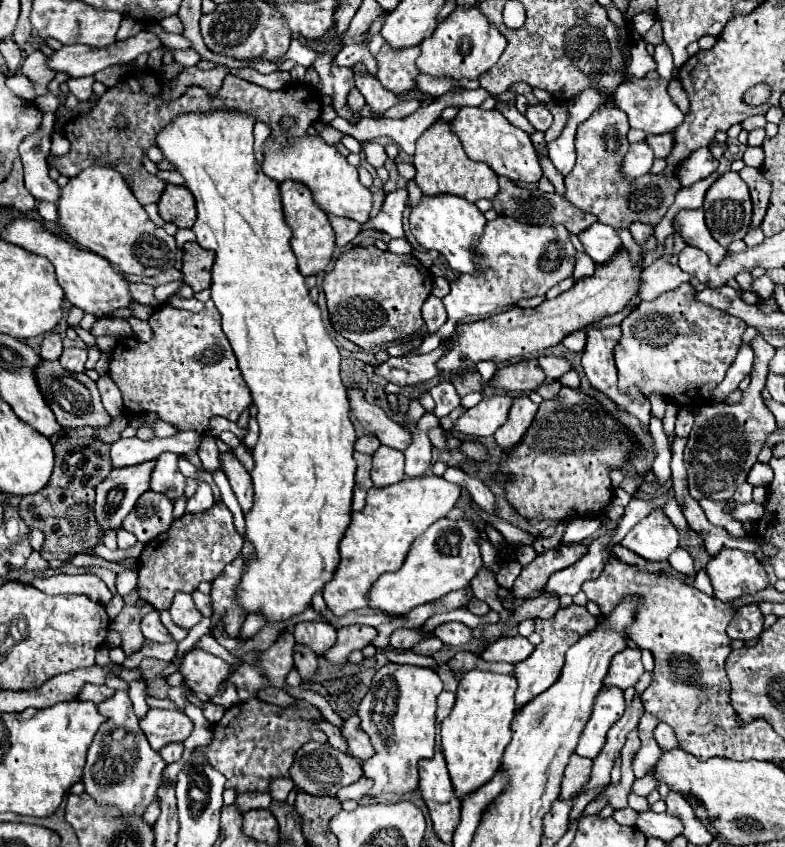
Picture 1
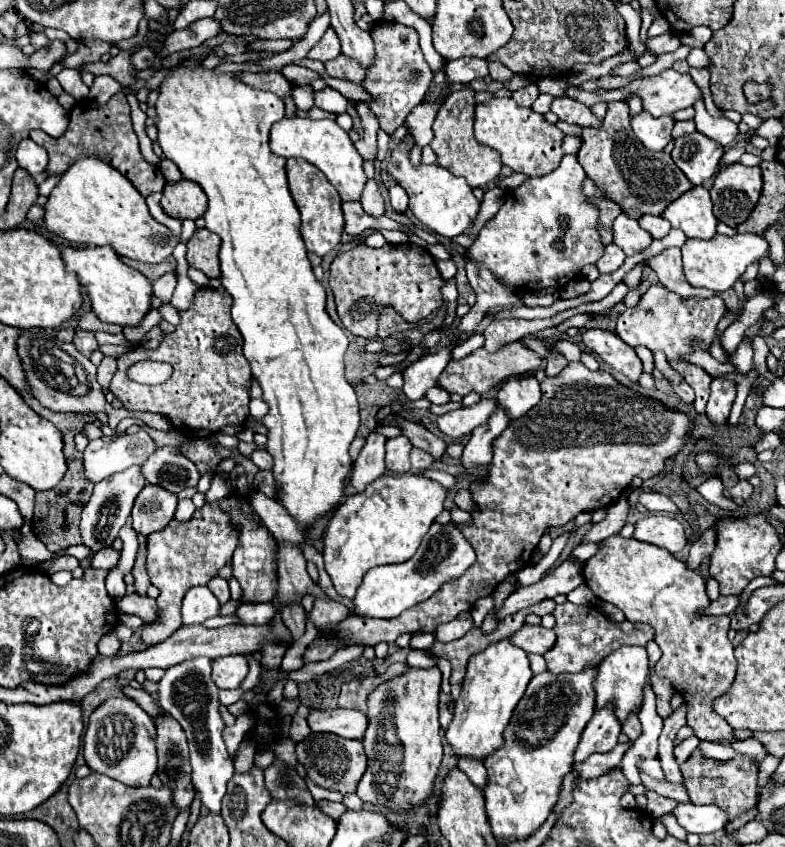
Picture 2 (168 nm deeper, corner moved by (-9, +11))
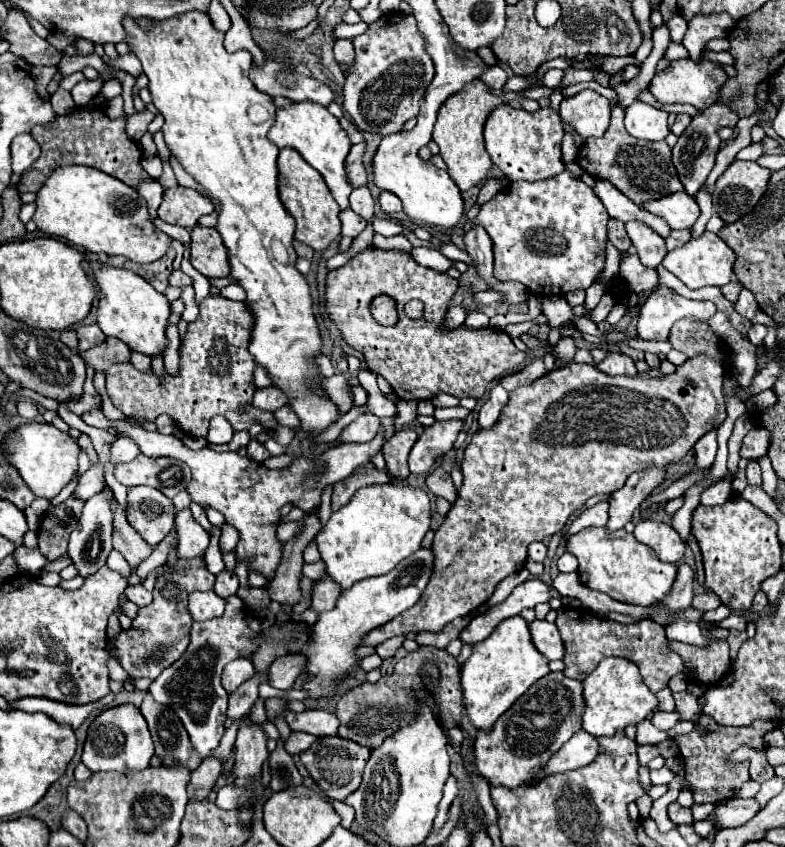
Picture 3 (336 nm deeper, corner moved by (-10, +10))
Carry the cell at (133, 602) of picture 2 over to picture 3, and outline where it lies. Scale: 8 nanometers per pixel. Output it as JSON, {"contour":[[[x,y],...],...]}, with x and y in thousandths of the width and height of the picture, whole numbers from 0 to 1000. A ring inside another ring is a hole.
{"contour":[[[173,689],[173,692],[163,692],[161,694],[161,704],[166,711],[171,711],[173,715],[189,715],[194,711],[194,701],[181,692],[181,689]]]}

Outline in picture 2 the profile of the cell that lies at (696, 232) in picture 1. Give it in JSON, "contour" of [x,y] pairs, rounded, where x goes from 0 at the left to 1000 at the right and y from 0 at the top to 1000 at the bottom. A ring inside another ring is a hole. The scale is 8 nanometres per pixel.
{"contour":[[[883,221],[862,233],[842,256],[850,256],[855,268],[865,268],[875,280],[903,282],[913,275],[913,259],[906,249],[906,233],[898,221]]]}

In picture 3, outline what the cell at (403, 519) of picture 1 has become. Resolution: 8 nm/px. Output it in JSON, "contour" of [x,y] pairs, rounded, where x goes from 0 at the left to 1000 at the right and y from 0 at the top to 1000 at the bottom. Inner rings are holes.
{"contour":[[[474,571],[459,576],[441,597],[436,597],[431,604],[423,604],[418,619],[403,633],[405,652],[415,666],[415,675],[423,680],[423,685],[431,687],[433,697],[448,694],[456,685],[471,680],[487,680],[497,675],[507,664],[512,664],[535,647],[538,635],[548,626],[548,614],[550,614],[548,604],[550,604],[550,593],[545,581],[540,581],[538,576],[504,574],[504,571]]]}

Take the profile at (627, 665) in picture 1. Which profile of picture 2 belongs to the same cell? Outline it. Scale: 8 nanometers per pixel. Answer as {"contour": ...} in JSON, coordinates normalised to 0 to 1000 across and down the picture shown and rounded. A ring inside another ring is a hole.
{"contour":[[[789,764],[761,787],[761,799],[755,804],[758,816],[758,839],[768,835],[781,835],[781,842],[789,854],[796,854],[804,842],[814,842],[819,832],[819,813],[824,806],[824,769],[817,764]]]}

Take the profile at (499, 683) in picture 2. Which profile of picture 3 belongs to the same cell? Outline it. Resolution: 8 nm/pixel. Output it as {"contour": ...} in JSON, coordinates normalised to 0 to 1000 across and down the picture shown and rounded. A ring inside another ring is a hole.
{"contour":[[[668,730],[642,732],[619,756],[609,758],[599,777],[589,784],[591,836],[606,862],[624,864],[632,850],[690,798],[696,798],[698,779],[680,765]]]}

